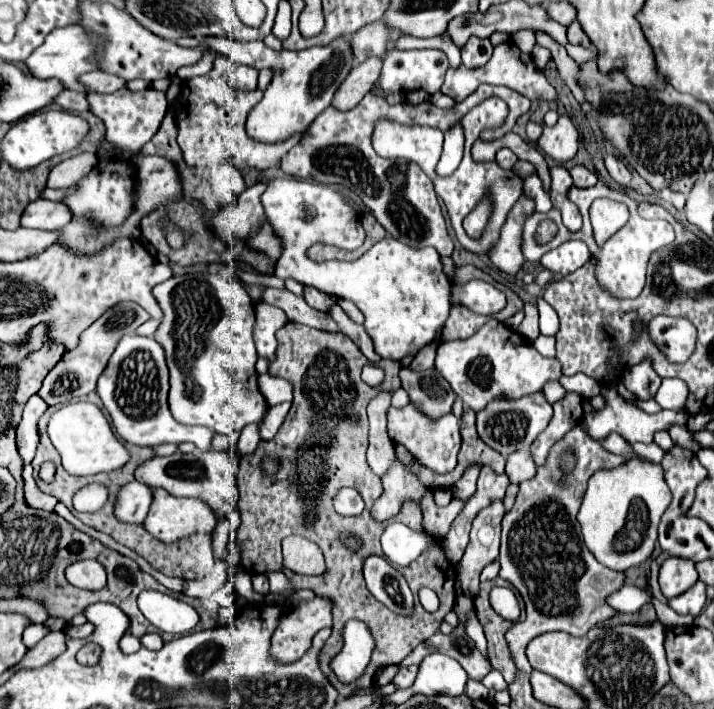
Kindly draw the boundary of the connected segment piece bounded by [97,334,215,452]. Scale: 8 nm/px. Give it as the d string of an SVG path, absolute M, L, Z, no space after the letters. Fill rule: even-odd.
M139 334L123 336L97 382L97 394L111 414L113 428L125 442L139 446L193 442L199 450L211 450L211 440L215 436L213 430L203 426L183 426L171 416L167 404L169 368L165 362L163 346L153 338L145 338Z

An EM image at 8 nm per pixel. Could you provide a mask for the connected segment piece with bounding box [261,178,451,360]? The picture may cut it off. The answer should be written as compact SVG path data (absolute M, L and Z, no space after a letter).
M297 178L271 180L261 202L273 230L283 238L285 250L275 268L277 278L295 278L303 286L313 286L331 296L355 302L365 314L367 334L373 338L375 352L381 358L401 360L407 354L417 354L423 346L435 340L451 308L451 282L441 270L441 260L437 276L435 248L411 248L387 234L385 242L375 244L355 262L329 260L317 264L305 254L315 242L333 244L345 250L355 250L363 244L365 230L355 206L329 186Z

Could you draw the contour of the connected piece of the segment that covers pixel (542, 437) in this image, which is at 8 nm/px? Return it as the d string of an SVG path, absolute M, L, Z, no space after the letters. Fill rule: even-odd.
M567 392L563 400L553 404L553 418L551 424L537 436L537 440L531 444L531 454L535 458L537 466L543 466L549 456L549 448L559 442L575 424L581 422L581 396L575 392Z

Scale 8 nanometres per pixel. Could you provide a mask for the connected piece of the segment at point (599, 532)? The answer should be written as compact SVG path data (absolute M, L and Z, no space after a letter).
M629 460L613 470L599 470L591 476L577 520L589 552L611 570L627 570L643 564L655 548L657 526L671 504L671 490L663 480L659 464Z

